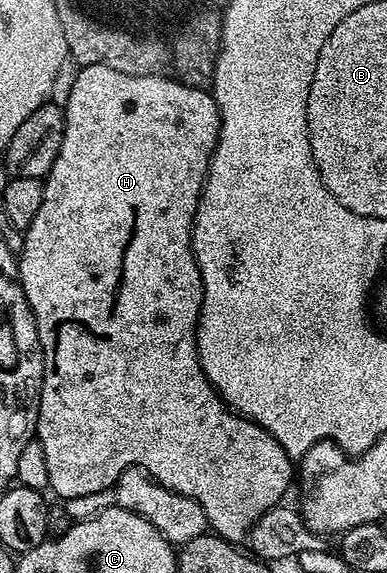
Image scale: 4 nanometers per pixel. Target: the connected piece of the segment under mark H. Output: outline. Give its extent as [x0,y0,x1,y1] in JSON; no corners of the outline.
[17,64,293,545]

